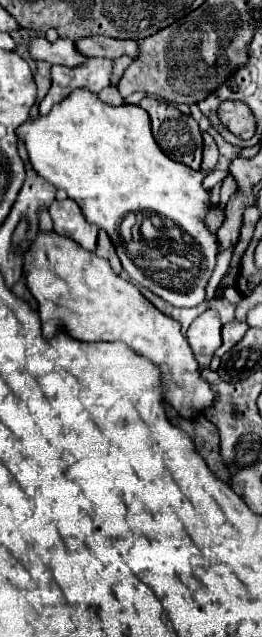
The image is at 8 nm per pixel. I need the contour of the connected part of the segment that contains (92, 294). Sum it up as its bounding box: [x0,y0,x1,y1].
[24,231,216,419]

